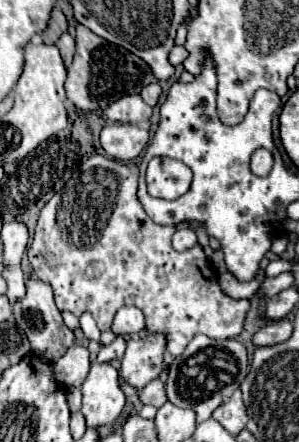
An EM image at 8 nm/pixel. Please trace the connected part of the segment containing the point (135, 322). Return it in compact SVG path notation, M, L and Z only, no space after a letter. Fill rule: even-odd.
M123 306L113 320L111 330L115 334L139 334L145 328L145 316L139 308L135 306Z

